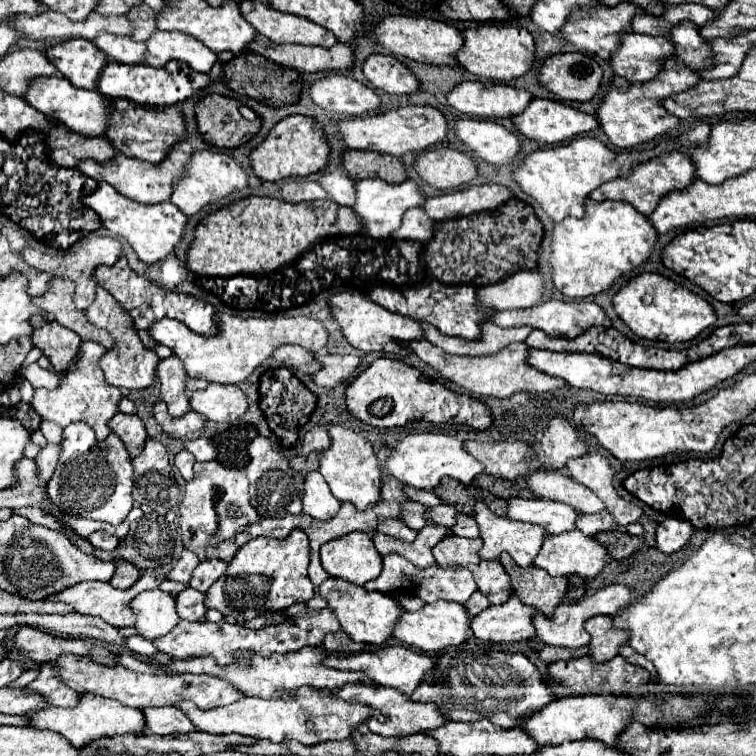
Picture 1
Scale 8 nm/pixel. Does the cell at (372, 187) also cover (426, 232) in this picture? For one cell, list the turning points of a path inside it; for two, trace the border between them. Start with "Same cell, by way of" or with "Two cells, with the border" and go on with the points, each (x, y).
Two cells, with the border (390, 237), (390, 235), (395, 230), (397, 230), (399, 226), (401, 226), (402, 217), (405, 215), (405, 212), (409, 210), (409, 208), (422, 207)

